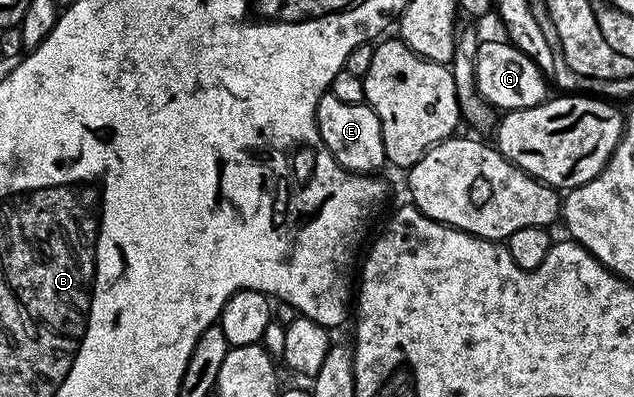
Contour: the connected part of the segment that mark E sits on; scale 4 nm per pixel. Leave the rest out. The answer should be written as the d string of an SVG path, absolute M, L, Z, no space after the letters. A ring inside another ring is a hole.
M331 91L321 97L316 105L316 126L330 155L343 169L351 173L375 174L376 169L385 168L384 144L378 115L369 105L342 103Z

